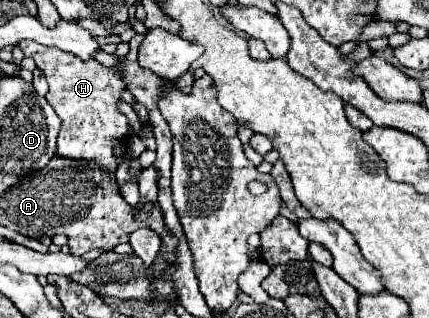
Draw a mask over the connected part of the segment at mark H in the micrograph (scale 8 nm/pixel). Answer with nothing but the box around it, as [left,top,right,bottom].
[18,41,128,171]

